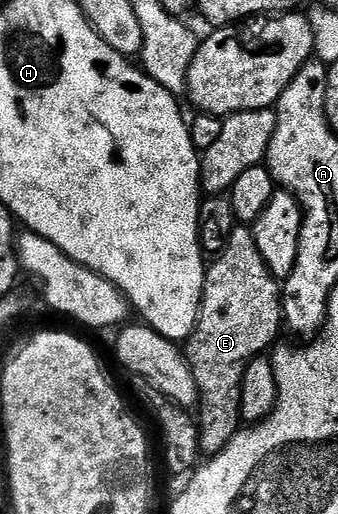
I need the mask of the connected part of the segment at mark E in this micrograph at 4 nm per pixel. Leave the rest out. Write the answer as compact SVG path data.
M236 227L225 251L207 265L199 321L185 342L188 347L185 356L199 392L197 424L199 448L204 454L221 453L240 432L241 379L245 379L245 367L276 344L275 336L279 329L281 333L282 325L280 282L271 276L269 267L265 267L265 259L261 259L261 251L257 251L254 232L247 227Z

